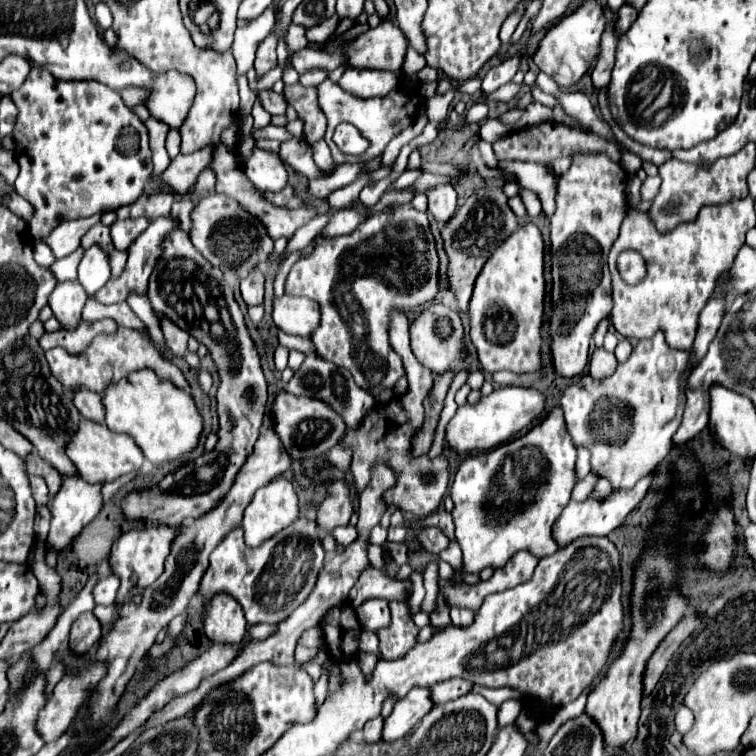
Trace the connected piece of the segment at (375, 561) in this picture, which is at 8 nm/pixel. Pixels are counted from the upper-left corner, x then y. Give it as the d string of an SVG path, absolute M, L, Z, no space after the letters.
M368 546L368 560L370 560L370 564L372 566L376 566L376 568L380 568L384 562L386 562L386 554L384 554L384 550L382 550L382 546Z

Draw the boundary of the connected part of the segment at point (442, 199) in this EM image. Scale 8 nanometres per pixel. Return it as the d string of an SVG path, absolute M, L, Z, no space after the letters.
M438 184L436 188L430 188L424 192L428 198L428 212L438 220L446 222L456 212L456 192L450 184Z

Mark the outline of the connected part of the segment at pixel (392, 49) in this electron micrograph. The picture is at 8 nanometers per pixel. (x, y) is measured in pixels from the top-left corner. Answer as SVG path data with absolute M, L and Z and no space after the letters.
M384 20L380 26L366 30L350 48L350 68L378 68L398 72L404 64L408 40L394 20Z

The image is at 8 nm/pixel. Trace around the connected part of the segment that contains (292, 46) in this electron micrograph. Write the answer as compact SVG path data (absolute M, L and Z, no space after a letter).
M298 26L290 28L290 30L286 32L286 42L288 42L288 50L290 50L290 52L306 48L306 44L308 44L308 40L306 40L306 30L304 30L304 28L298 28Z

